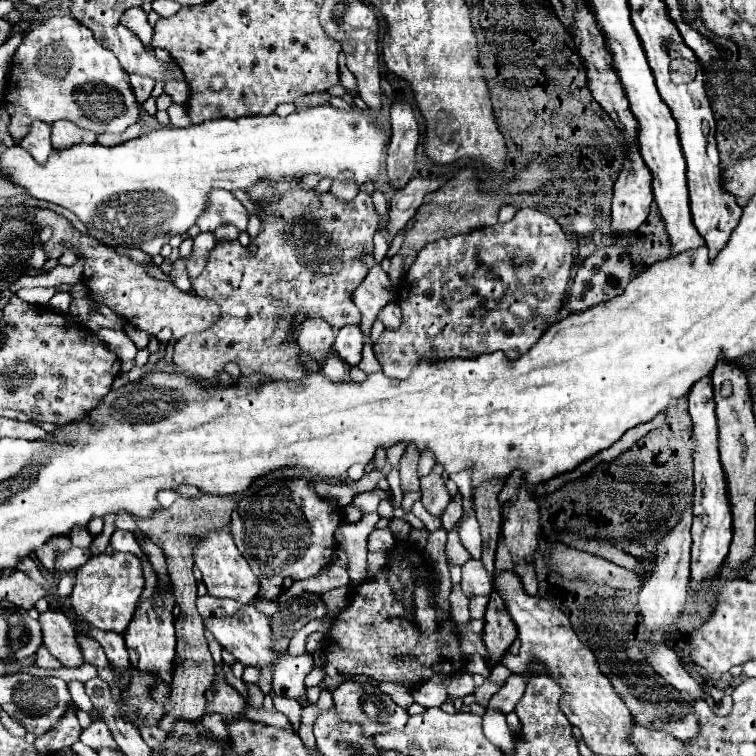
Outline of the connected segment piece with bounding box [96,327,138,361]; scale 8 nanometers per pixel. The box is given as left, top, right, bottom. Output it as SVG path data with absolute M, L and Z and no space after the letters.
M102 327L96 335L110 347L110 351L114 351L118 355L120 361L134 361L138 349L122 329L104 329Z

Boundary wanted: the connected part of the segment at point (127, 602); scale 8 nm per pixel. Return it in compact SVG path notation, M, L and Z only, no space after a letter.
M120 551L100 553L92 555L90 561L76 571L76 585L70 595L70 605L76 611L76 615L86 617L86 621L92 623L92 627L124 633L134 615L142 589L144 575L140 559L136 555Z

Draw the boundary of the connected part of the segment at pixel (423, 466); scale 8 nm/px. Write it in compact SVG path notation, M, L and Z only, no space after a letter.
M424 450L419 458L418 476L421 478L428 475L436 464L433 454L428 450Z

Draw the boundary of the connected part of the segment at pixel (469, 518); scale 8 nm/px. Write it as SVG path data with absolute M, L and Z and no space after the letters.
M466 515L462 519L462 525L460 525L460 541L462 541L462 545L468 549L468 553L474 559L480 559L482 541L480 541L480 529L478 529L478 523L476 523L474 515Z

